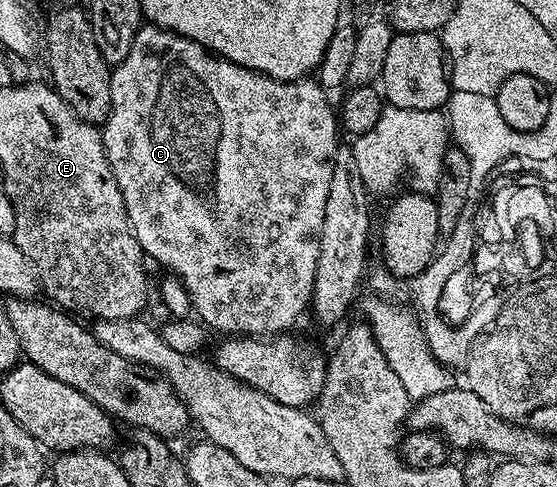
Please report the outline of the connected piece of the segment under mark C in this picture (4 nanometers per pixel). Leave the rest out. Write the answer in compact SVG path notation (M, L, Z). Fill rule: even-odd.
M141 25L138 33L134 37L134 45L130 45L130 53L126 53L126 61L115 64L112 67L112 80L110 81L110 113L102 124L102 138L104 141L104 152L110 161L110 169L114 173L114 177L118 181L118 189L122 193L122 201L126 205L126 213L128 214L128 224L132 227L132 232L136 235L136 240L145 256L149 260L152 259L156 263L161 263L165 267L165 272L171 273L186 289L188 294L188 302L191 310L194 312L195 318L203 323L205 327L213 332L224 331L228 337L275 337L283 335L296 323L296 318L303 311L309 310L312 301L312 290L314 289L314 273L318 265L318 249L320 248L320 234L322 233L322 221L326 217L326 197L330 197L330 177L332 176L332 162L336 160L336 148L338 140L336 140L336 127L338 131L338 115L328 104L330 99L329 92L320 86L315 78L305 77L303 79L291 79L290 81L282 81L281 79L272 79L269 75L263 75L257 71L246 69L242 65L232 63L228 59L217 57L207 47L203 47L200 43L195 43L193 39L182 37L173 31L167 31L165 27L153 27L151 25Z

